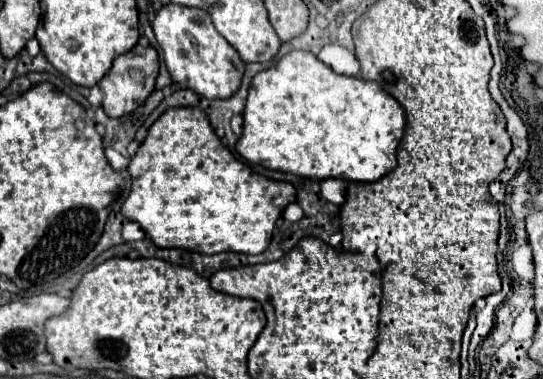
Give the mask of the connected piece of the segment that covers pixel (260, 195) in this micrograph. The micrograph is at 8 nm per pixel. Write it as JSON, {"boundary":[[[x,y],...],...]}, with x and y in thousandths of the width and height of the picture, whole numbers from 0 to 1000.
{"boundary":[[[368,285],[306,290],[273,343],[254,401],[236,433],[243,496],[225,538],[225,570],[254,586],[269,623],[291,654],[339,654],[368,670],[446,665],[479,670],[497,644],[505,591],[519,554],[545,528],[545,501],[530,480],[505,480],[468,459],[453,427],[442,427],[394,354],[383,306]]]}

